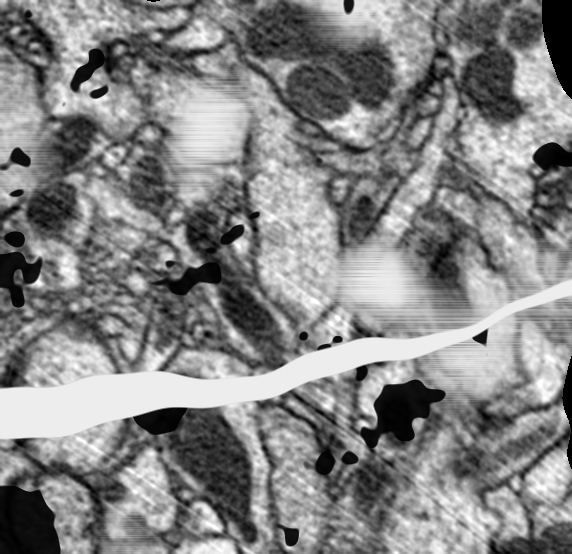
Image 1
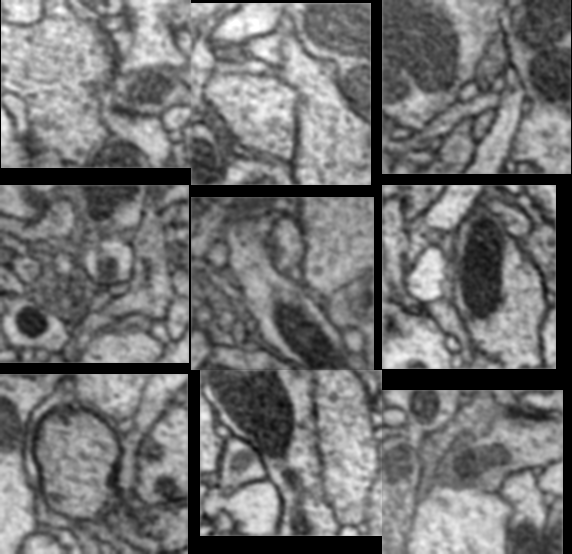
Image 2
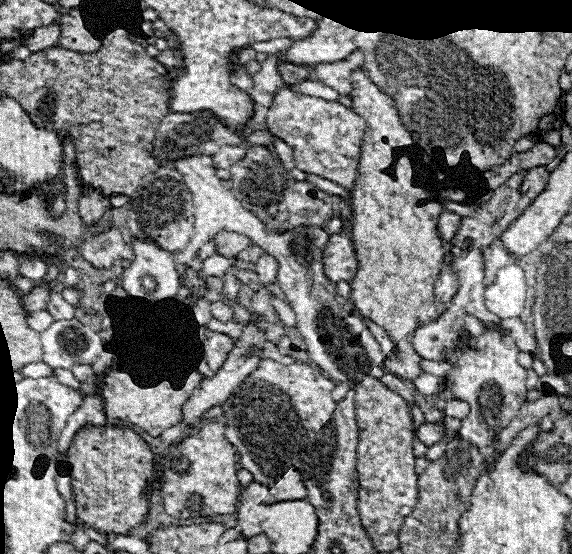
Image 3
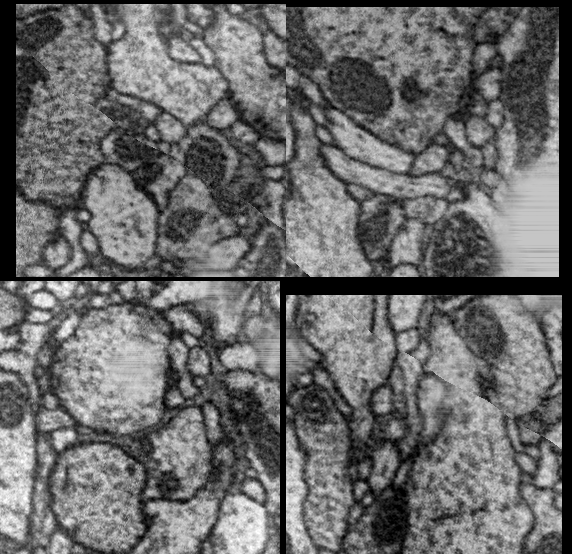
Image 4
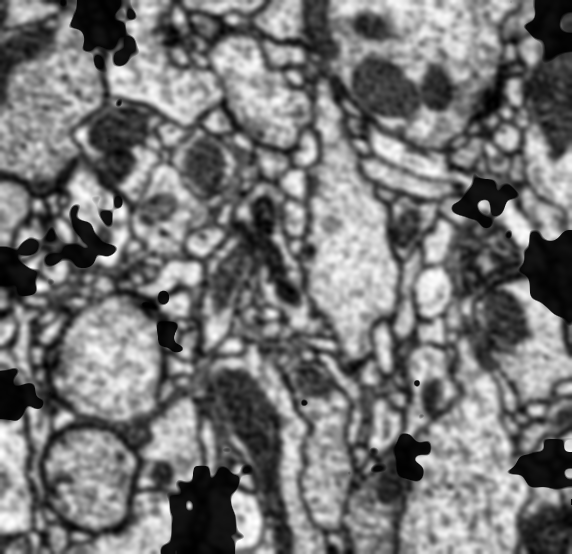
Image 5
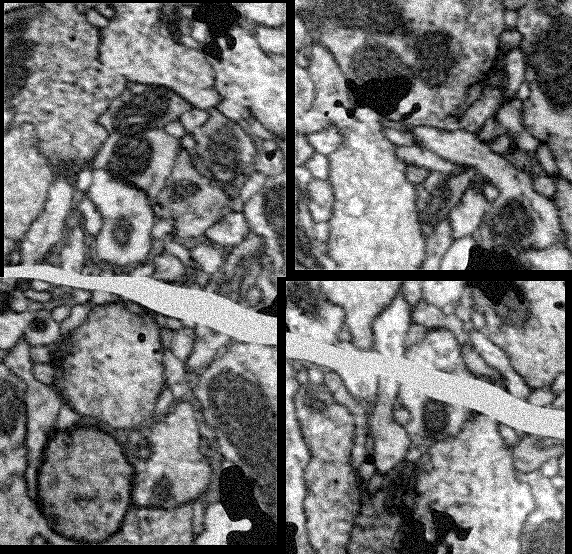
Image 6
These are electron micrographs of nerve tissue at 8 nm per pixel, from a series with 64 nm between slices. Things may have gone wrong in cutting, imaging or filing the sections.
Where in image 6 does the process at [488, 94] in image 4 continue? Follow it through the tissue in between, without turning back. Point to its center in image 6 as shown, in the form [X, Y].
[516, 63]

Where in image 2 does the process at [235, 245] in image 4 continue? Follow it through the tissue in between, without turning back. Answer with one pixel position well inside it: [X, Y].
[219, 256]

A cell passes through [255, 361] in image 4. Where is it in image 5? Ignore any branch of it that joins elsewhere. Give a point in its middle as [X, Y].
[234, 345]

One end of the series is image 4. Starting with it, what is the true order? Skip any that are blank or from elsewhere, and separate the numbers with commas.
4, 5, 6, 1, 3, 2

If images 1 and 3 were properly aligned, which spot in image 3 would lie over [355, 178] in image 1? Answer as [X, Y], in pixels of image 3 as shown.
[461, 217]

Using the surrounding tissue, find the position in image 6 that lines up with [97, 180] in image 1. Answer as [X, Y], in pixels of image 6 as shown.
[176, 140]

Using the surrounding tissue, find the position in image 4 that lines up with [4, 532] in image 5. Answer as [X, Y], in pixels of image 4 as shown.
[11, 545]

